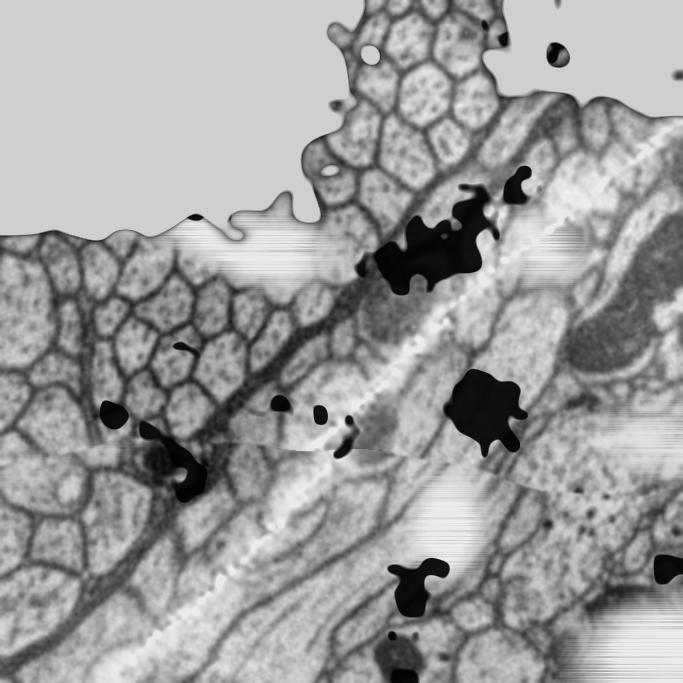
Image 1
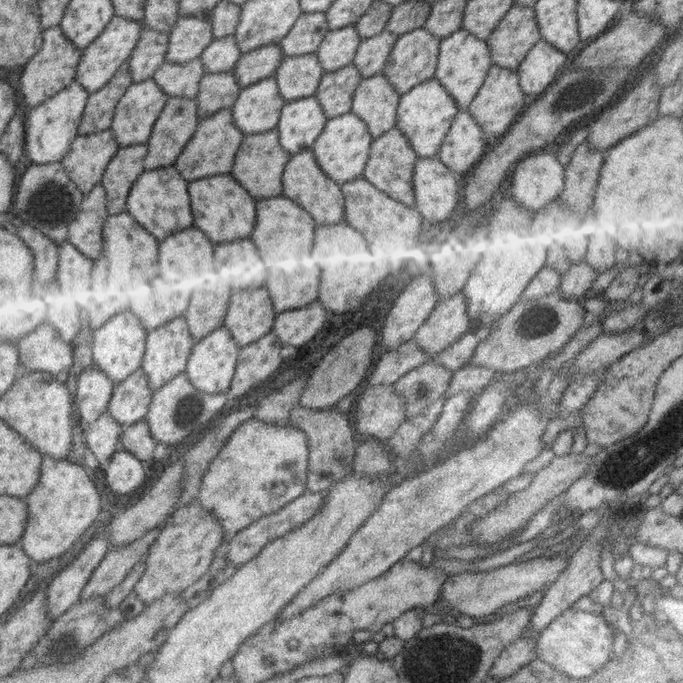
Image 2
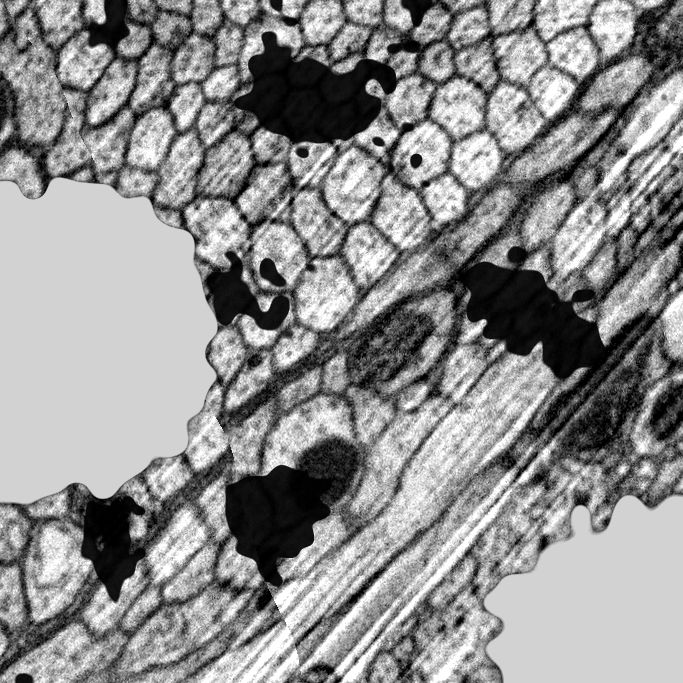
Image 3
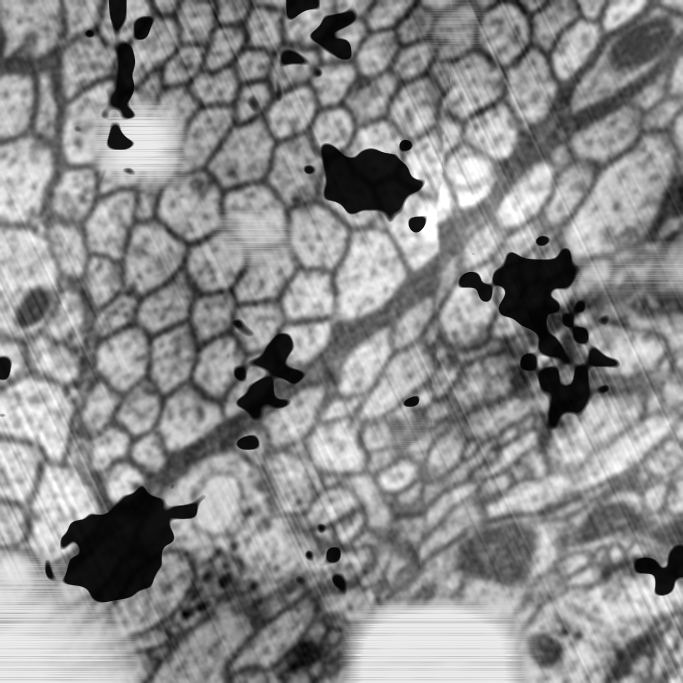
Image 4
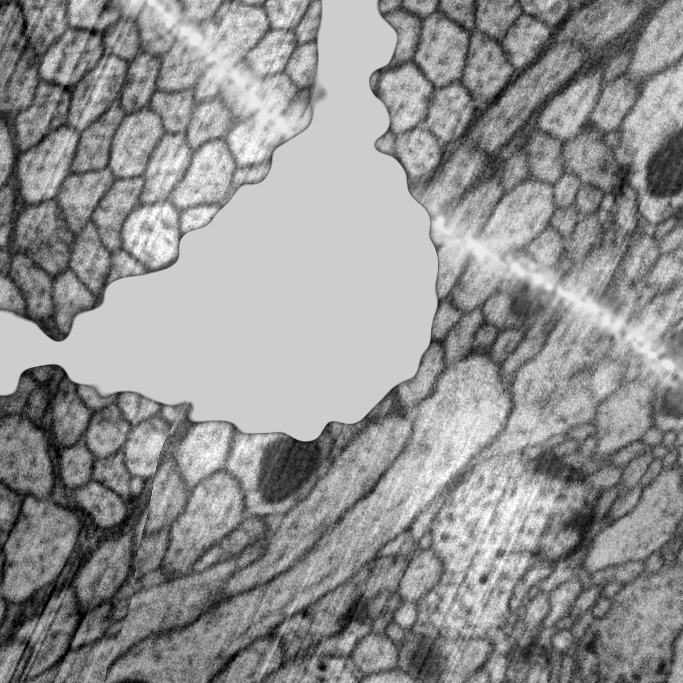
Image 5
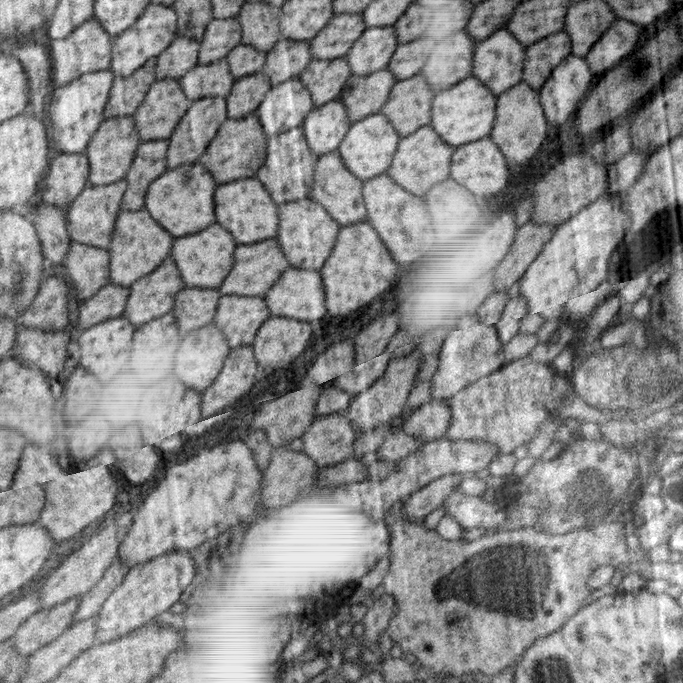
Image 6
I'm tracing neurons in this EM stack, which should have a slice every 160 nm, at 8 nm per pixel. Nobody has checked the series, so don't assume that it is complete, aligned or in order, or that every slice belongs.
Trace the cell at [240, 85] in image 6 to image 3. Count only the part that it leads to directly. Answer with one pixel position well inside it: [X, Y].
[217, 118]

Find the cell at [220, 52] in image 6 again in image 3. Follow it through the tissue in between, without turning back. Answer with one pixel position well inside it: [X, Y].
[193, 61]

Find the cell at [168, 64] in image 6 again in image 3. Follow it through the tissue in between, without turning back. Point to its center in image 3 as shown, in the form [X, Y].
[154, 88]

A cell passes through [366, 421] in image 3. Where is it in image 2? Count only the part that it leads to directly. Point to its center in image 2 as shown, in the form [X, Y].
[331, 450]

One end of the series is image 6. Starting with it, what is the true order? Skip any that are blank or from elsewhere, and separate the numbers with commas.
6, 4, 2, 5, 1, 3

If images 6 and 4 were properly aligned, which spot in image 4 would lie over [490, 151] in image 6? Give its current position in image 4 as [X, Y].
[513, 117]

